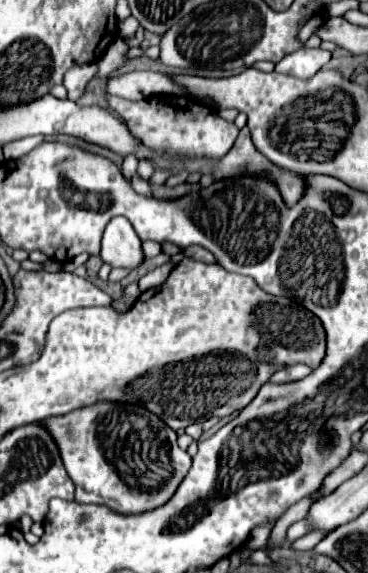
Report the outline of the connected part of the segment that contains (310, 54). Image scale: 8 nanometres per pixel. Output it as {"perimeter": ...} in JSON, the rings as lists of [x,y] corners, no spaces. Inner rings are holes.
{"perimeter":[[[301,48],[279,60],[275,64],[275,72],[291,74],[295,78],[307,80],[313,74],[317,74],[329,60],[331,60],[331,52],[323,48]]]}

